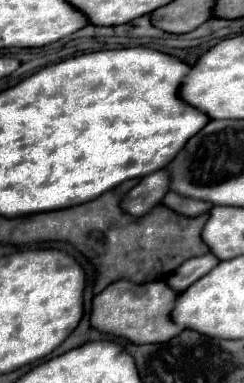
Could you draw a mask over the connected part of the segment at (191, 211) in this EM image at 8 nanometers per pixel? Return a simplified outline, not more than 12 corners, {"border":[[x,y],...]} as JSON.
{"border":[[168,192],[162,204],[176,214],[194,218],[212,208],[208,202]]}

